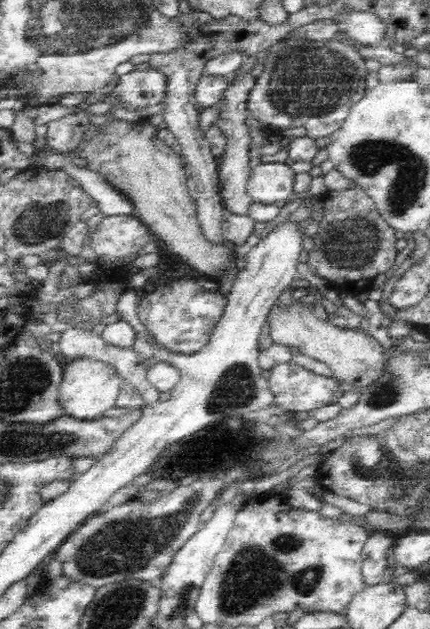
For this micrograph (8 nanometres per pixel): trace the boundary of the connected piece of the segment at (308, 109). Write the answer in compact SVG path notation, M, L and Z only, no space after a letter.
M298 28L284 32L264 48L264 70L256 76L255 84L244 100L246 118L252 116L262 126L274 126L272 130L294 130L304 128L306 137L329 137L336 132L350 114L350 107L366 92L369 74L366 67L368 56L362 56L356 43L350 40L308 38Z

